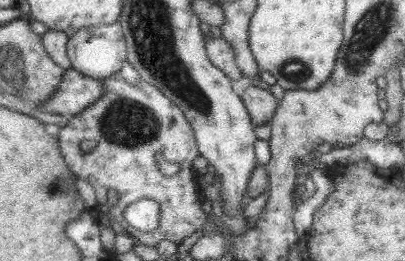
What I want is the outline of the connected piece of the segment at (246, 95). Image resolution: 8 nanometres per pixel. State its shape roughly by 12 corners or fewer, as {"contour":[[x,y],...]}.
{"contour":[[251,85],[241,98],[253,128],[271,125],[279,101]]}

